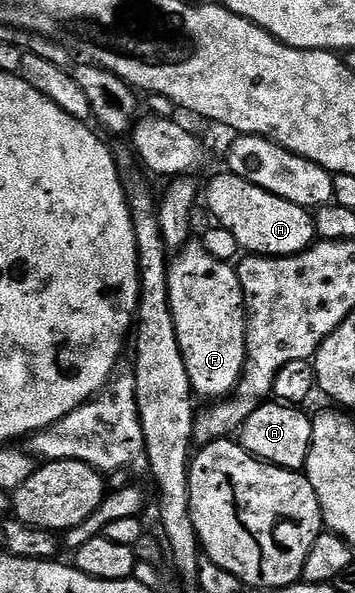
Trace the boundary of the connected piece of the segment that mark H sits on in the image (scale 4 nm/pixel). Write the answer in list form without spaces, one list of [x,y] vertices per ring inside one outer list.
[[[229,171],[218,173],[204,185],[204,205],[210,208],[217,224],[223,229],[232,231],[232,239],[236,239],[239,250],[256,257],[291,257],[303,253],[315,244],[315,214],[309,209],[300,207],[288,199],[280,199],[280,195],[272,195],[272,191],[264,191],[264,187],[256,187],[256,183],[248,183],[240,175]]]

